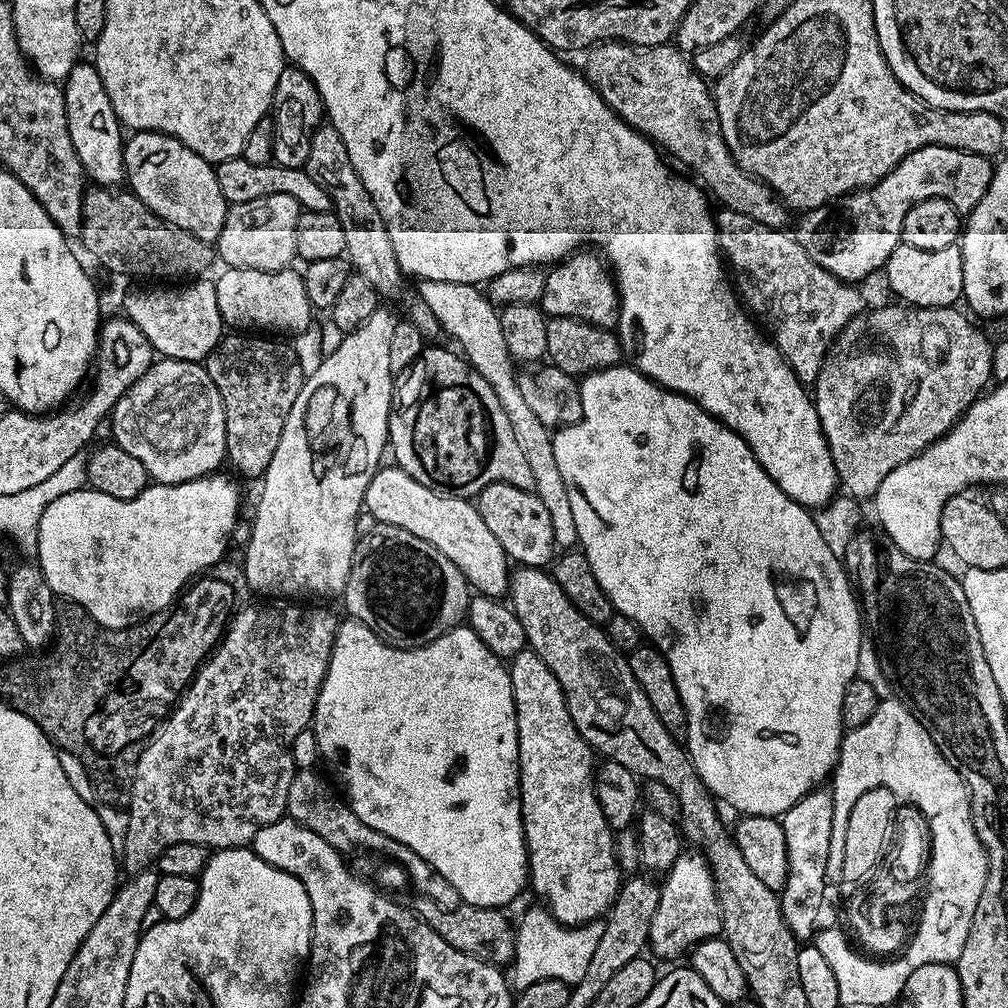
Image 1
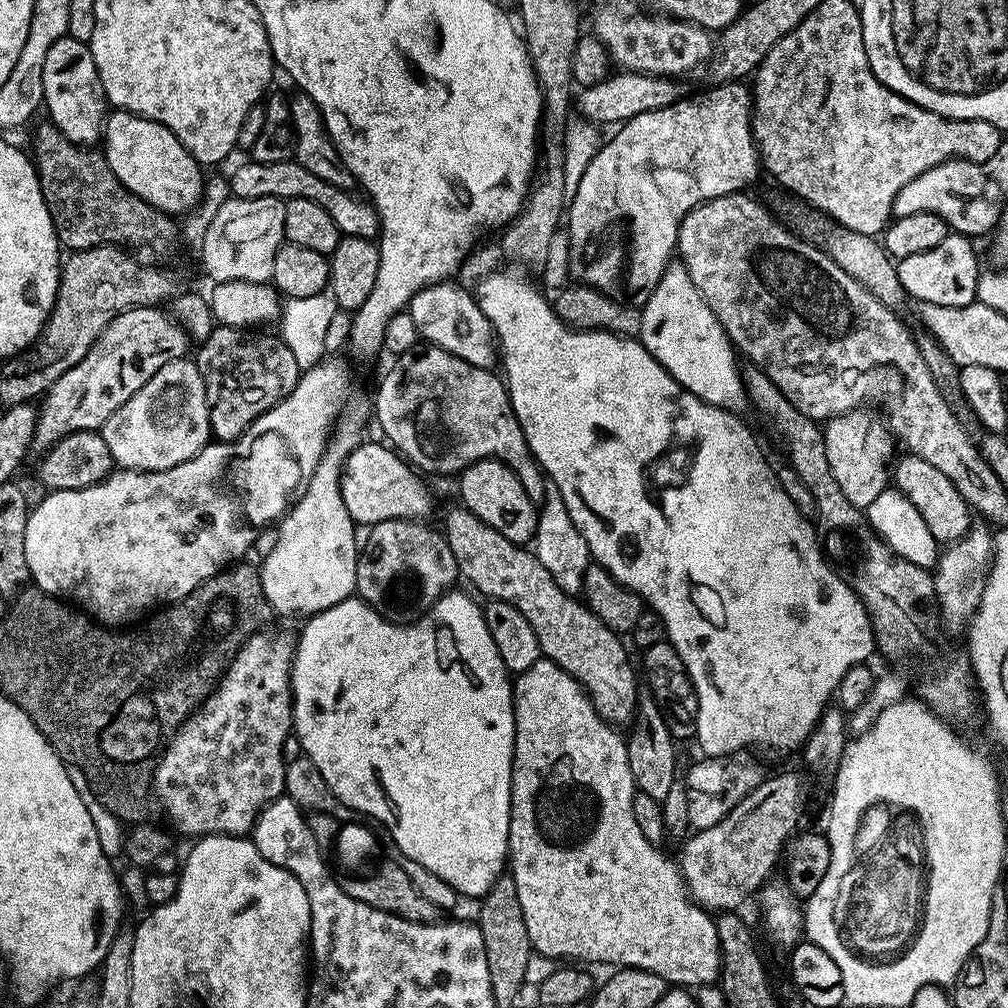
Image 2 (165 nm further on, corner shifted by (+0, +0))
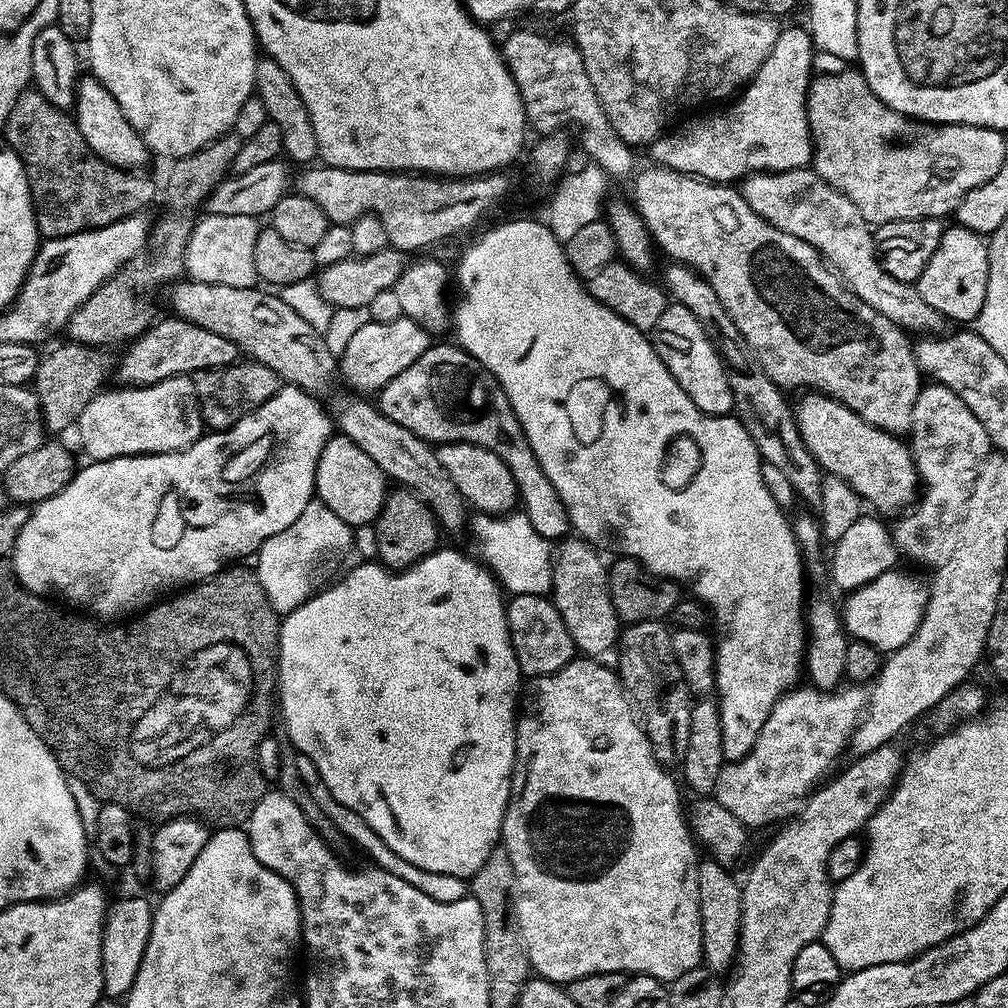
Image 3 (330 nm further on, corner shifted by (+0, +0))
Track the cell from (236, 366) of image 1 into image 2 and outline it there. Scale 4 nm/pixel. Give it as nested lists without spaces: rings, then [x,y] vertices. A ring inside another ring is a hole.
[[[213,327],[212,333],[205,340],[199,341],[200,348],[194,353],[202,382],[206,386],[208,417],[212,427],[211,435],[220,442],[235,442],[243,436],[244,431],[262,414],[266,414],[279,400],[285,400],[300,380],[301,370],[293,351],[279,335],[267,336],[264,330],[247,328]]]

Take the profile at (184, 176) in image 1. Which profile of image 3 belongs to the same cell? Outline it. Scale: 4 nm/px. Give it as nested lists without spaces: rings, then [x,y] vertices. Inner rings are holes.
[[[91,74],[81,75],[76,86],[76,102],[74,105],[74,119],[82,138],[106,162],[110,162],[119,168],[130,168],[133,170],[143,169],[144,163],[150,159],[148,143],[130,126],[126,114],[118,106],[114,94],[102,86],[102,82]]]

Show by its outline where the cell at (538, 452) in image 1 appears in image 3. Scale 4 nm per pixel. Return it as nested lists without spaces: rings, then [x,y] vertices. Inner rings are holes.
[[[565,539],[555,553],[550,599],[555,602],[566,622],[566,630],[570,630],[570,638],[574,638],[577,653],[588,658],[600,658],[607,648],[617,647],[622,621],[618,618],[614,602],[610,598],[608,570],[606,560],[603,560],[605,557],[587,540],[572,539]]]

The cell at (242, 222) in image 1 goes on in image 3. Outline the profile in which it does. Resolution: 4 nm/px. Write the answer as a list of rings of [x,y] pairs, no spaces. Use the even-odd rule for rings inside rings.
[[[204,214],[193,223],[190,242],[186,246],[185,273],[198,282],[218,286],[250,288],[257,283],[254,245],[258,242],[262,224],[255,216],[246,214]]]

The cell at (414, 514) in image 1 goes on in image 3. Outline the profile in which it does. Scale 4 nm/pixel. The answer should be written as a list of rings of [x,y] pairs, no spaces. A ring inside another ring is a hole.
[[[334,434],[326,442],[316,467],[315,495],[319,503],[325,504],[342,522],[353,526],[371,525],[379,516],[384,500],[390,491],[389,481],[382,470],[374,466],[374,458],[368,457],[350,438]]]

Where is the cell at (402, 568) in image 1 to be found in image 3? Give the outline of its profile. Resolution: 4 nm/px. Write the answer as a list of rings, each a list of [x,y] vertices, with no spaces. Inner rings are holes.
[[[396,486],[389,491],[379,516],[374,521],[376,528],[376,552],[379,563],[385,568],[403,570],[418,563],[430,553],[437,551],[441,543],[442,529],[436,515],[428,509],[423,500],[403,486]]]

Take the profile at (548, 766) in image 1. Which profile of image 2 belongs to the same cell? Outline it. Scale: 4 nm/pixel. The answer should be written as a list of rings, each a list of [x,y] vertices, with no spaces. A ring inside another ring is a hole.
[[[542,658],[538,662],[534,662],[534,666],[530,666],[530,670],[519,673],[519,675],[515,677],[512,685],[512,709],[514,710],[514,722],[516,723],[516,741],[514,742],[514,750],[512,751],[512,813],[510,814],[510,830],[508,831],[508,860],[510,861],[512,881],[514,882],[514,886],[518,886],[518,902],[522,906],[522,918],[526,918],[526,934],[530,934],[533,953],[541,956],[549,956],[550,959],[557,962],[583,962],[588,966],[593,966],[592,964],[616,964],[612,966],[619,966],[620,968],[641,968],[650,974],[658,974],[658,978],[662,978],[672,986],[692,986],[688,984],[694,984],[693,986],[715,985],[720,979],[720,943],[718,942],[718,930],[716,929],[715,919],[689,896],[688,885],[684,883],[684,876],[680,872],[679,863],[677,863],[673,857],[671,860],[666,853],[659,852],[659,850],[652,845],[655,843],[650,839],[648,833],[642,830],[642,826],[636,815],[638,785],[634,774],[630,770],[628,745],[625,737],[623,735],[619,736],[619,734],[616,733],[619,731],[597,714],[592,705],[591,698],[588,697],[582,685],[570,674],[566,674],[566,670],[562,670],[553,660],[547,658]]]

